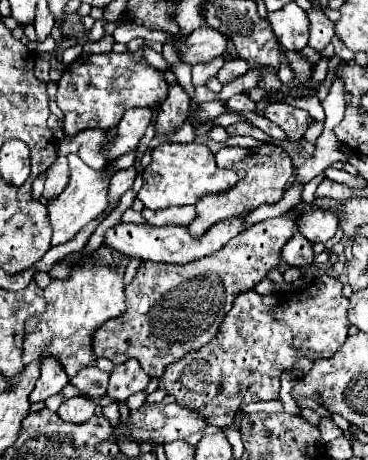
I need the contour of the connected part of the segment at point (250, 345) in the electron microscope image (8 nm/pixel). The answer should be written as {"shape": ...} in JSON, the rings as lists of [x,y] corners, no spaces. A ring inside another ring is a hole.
{"shape":[[[329,273],[319,275],[309,285],[309,289],[283,291],[279,295],[257,295],[253,289],[249,289],[235,299],[231,311],[223,319],[219,333],[211,339],[211,343],[187,353],[181,361],[165,367],[163,375],[159,377],[157,389],[165,391],[167,395],[173,395],[181,407],[195,407],[199,413],[205,415],[207,423],[217,427],[229,427],[233,423],[235,411],[239,411],[243,405],[279,399],[281,375],[283,371],[293,369],[295,361],[303,357],[309,361],[317,361],[321,357],[335,355],[335,351],[347,339],[347,311],[349,299],[343,297],[343,283]]]}

